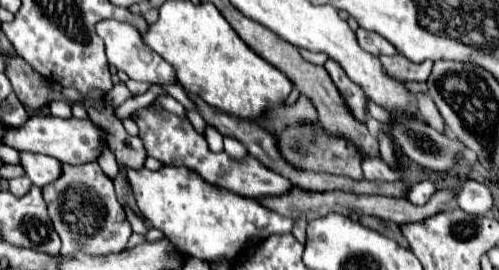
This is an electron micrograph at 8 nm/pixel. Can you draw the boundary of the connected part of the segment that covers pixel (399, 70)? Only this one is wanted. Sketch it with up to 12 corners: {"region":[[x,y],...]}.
{"region":[[402,54],[380,56],[390,76],[426,82],[434,62],[414,64]]}

